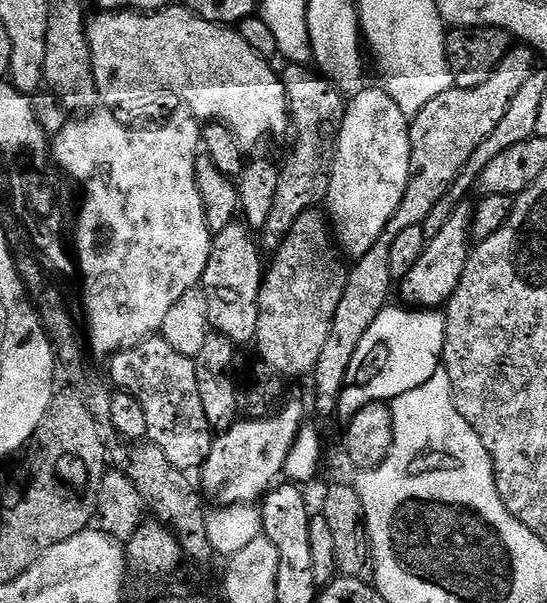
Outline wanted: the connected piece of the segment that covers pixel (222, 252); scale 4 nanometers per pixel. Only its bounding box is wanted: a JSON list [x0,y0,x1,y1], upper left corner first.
[201,222,265,346]

